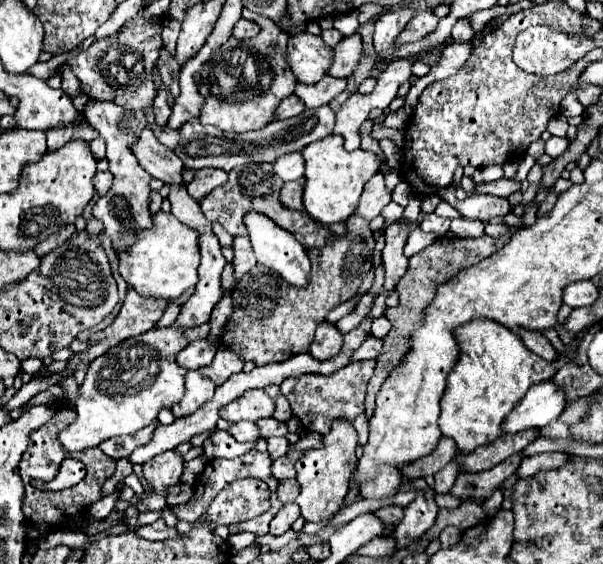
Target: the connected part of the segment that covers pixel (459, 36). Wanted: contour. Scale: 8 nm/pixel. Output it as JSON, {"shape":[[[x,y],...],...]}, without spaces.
{"shape":[[[460,18],[460,20],[456,22],[454,30],[452,30],[452,38],[454,38],[454,42],[460,42],[460,44],[470,42],[472,36],[474,36],[474,28],[470,26],[468,18]]]}

